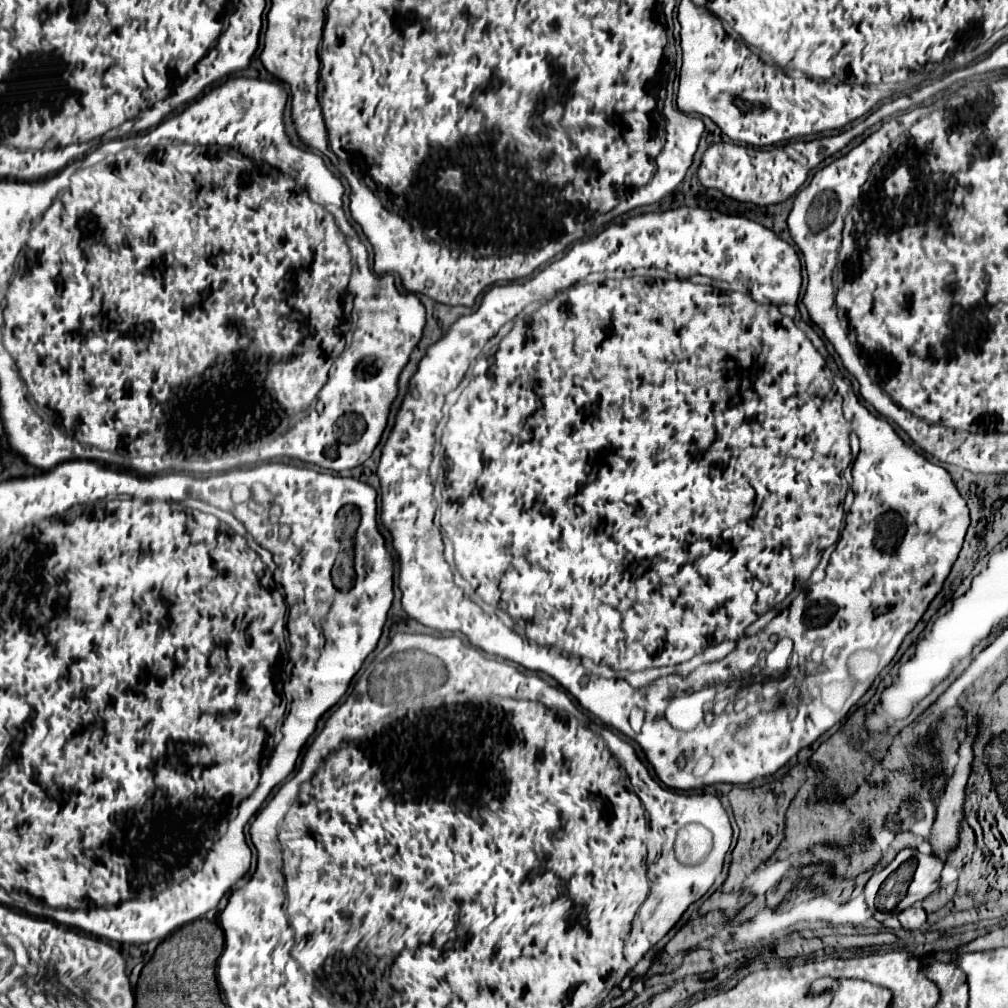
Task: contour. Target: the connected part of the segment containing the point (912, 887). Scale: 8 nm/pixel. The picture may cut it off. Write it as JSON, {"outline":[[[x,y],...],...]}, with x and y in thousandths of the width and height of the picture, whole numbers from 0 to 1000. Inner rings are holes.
{"outline":[[[914,847],[910,849],[910,867],[906,867],[906,875],[900,881],[898,891],[888,899],[890,905],[898,903],[900,899],[906,899],[908,895],[914,895],[922,887],[926,887],[932,881],[934,875],[934,857],[938,857],[928,847]]]}

